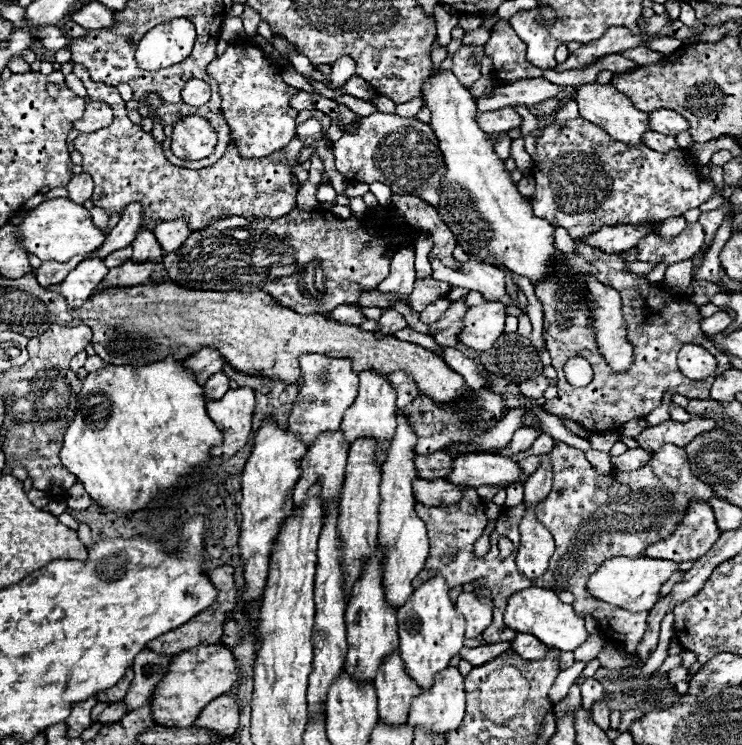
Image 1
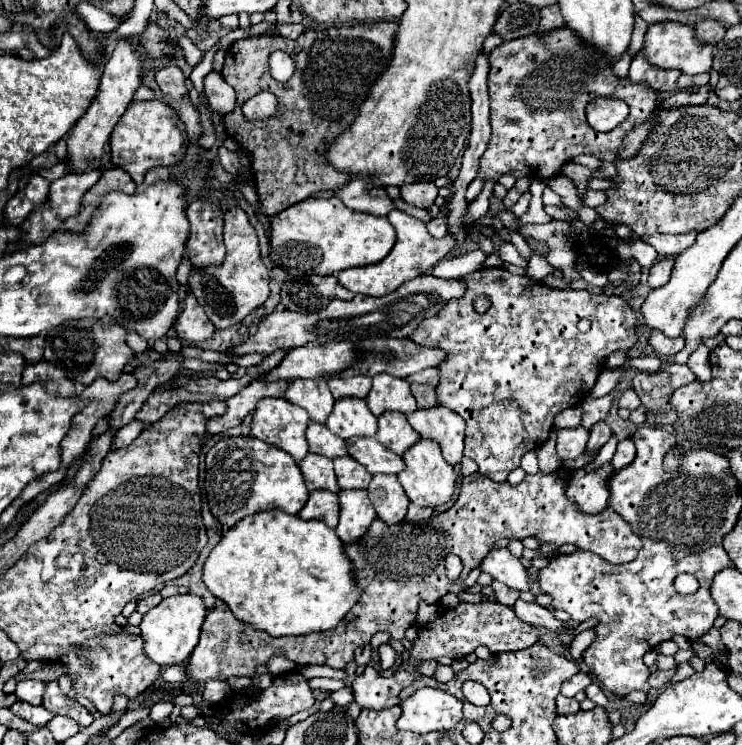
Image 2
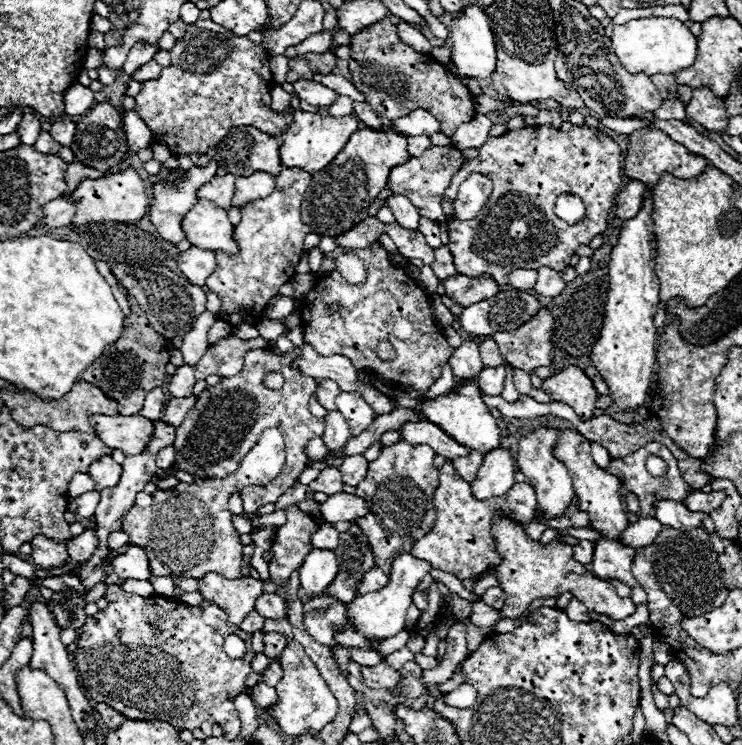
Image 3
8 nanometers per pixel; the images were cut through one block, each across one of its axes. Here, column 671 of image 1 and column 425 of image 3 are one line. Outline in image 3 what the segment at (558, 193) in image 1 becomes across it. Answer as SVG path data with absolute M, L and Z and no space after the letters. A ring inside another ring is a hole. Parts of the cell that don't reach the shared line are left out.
M432 146L424 156L420 158L410 158L406 164L400 164L390 170L388 174L388 186L392 194L402 194L406 196L420 212L420 216L434 220L434 222L444 222L448 224L448 216L442 210L442 194L450 184L450 178L456 170L460 170L464 162L464 156L458 148L454 146Z

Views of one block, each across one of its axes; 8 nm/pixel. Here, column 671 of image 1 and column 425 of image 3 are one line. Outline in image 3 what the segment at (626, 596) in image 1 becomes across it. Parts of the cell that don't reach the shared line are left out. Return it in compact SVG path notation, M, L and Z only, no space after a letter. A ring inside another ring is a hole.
M400 554L396 560L394 560L394 568L390 572L390 580L386 584L386 588L378 590L378 592L372 592L372 594L364 594L364 596L356 596L352 602L350 602L350 608L348 608L348 616L354 620L356 628L352 632L350 630L344 630L344 632L338 632L336 634L336 640L338 644L342 644L342 648L332 648L340 668L344 674L348 674L348 662L350 662L350 656L348 656L348 650L352 646L358 646L358 648L368 648L370 646L370 638L376 638L376 640L382 640L382 638L388 638L388 636L394 636L398 634L400 630L404 630L404 622L406 622L406 612L412 604L412 596L418 588L418 584L422 582L422 578L426 574L430 574L432 566L426 562L426 560L420 560L420 558L414 558L412 554Z

